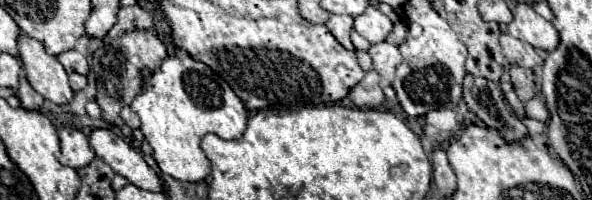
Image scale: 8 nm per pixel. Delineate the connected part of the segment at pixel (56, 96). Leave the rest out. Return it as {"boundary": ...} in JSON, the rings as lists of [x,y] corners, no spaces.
{"boundary":[[[20,35],[18,49],[24,65],[28,83],[48,101],[56,105],[66,105],[72,101],[74,91],[68,83],[68,73],[64,71],[58,57],[48,55],[40,41]]]}

